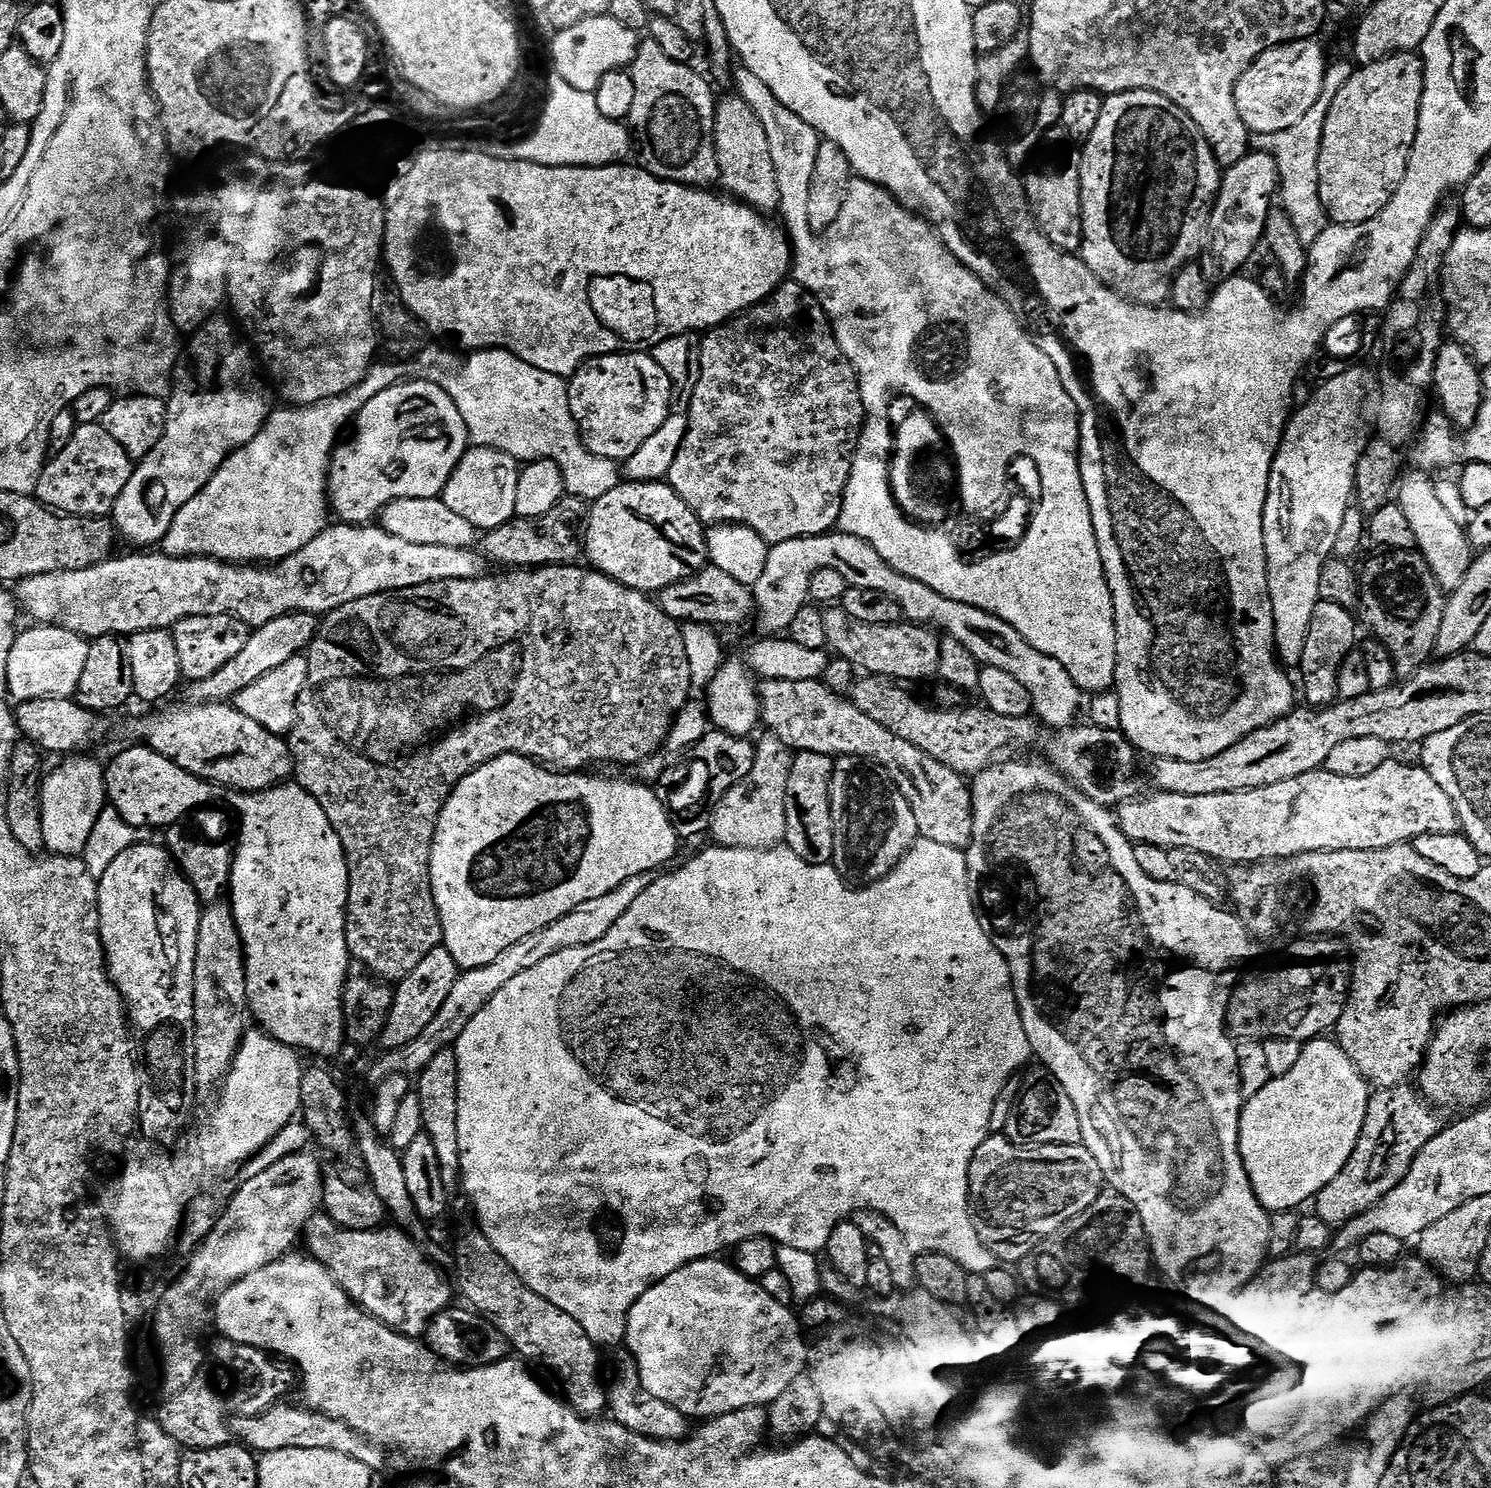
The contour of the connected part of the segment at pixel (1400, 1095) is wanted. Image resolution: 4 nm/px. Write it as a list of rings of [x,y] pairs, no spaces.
[[[1408,1084],[1373,1091],[1368,1097],[1366,1120],[1362,1122],[1354,1154],[1350,1154],[1346,1166],[1342,1166],[1342,1170],[1338,1170],[1314,1197],[1314,1214],[1322,1218],[1322,1222],[1342,1226],[1390,1194],[1406,1176],[1422,1146],[1440,1133],[1439,1114],[1415,1087]]]

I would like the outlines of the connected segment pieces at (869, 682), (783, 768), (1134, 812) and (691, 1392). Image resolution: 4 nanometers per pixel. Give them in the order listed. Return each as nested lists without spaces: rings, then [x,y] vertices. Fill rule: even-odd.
[[[865,675],[852,685],[850,699],[862,714],[874,718],[878,726],[886,726],[890,734],[898,734],[898,738],[910,742],[910,746],[918,746],[918,750],[930,754],[934,762],[942,762],[942,766],[959,772],[965,778],[989,767],[1003,748],[1028,748],[1036,740],[1038,724],[1031,715],[1010,718],[994,714],[983,706],[931,708],[900,688],[903,687],[899,683],[887,678]]]
[[[764,734],[760,741],[755,741],[754,764],[750,769],[748,777],[742,778],[729,792],[723,797],[715,801],[716,809],[710,814],[710,832],[712,828],[712,836],[717,845],[722,848],[741,848],[742,850],[766,850],[767,848],[778,848],[784,844],[784,835],[786,834],[786,782],[790,782],[790,766],[792,765],[793,749],[787,748],[777,736]]]
[[[1390,758],[1378,766],[1378,770],[1362,778],[1342,778],[1342,774],[1317,770],[1298,774],[1298,778],[1286,778],[1286,782],[1274,782],[1274,786],[1222,794],[1170,794],[1156,790],[1153,796],[1144,794],[1125,800],[1115,809],[1114,817],[1122,834],[1126,834],[1133,845],[1194,850],[1224,866],[1289,860],[1307,852],[1382,850],[1386,846],[1409,843],[1420,836],[1457,835],[1461,826],[1454,802],[1450,802],[1446,790],[1430,778],[1423,766],[1413,764],[1399,764],[1396,758]]]
[[[724,1258],[695,1260],[682,1266],[682,1270],[674,1270],[674,1274],[657,1280],[650,1290],[646,1290],[646,1294],[642,1294],[642,1298],[638,1298],[638,1302],[634,1302],[634,1306],[628,1312],[624,1344],[626,1349],[628,1348],[627,1355],[636,1362],[647,1395],[658,1398],[662,1402],[670,1402],[670,1406],[677,1408],[683,1416],[696,1422],[703,1422],[714,1416],[731,1416],[743,1408],[760,1408],[772,1404],[774,1398],[778,1398],[778,1394],[782,1394],[782,1390],[786,1390],[786,1386],[790,1386],[790,1382],[794,1382],[794,1378],[798,1378],[805,1371],[806,1336],[802,1331],[797,1313],[795,1316],[792,1310],[787,1304],[774,1302],[774,1298],[770,1298],[770,1294],[762,1290],[760,1283],[746,1278],[746,1274],[742,1274],[735,1263],[728,1261],[727,1264]]]

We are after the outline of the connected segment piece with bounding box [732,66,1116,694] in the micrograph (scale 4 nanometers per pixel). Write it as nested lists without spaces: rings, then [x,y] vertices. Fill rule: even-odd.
[[[737,67],[733,71],[732,82],[733,85],[736,84],[737,95],[740,95],[747,102],[762,126],[765,127],[766,138],[769,139],[770,158],[773,159],[774,172],[778,179],[778,212],[779,215],[784,215],[782,227],[789,244],[792,246],[791,275],[794,277],[795,283],[801,284],[806,291],[816,295],[818,302],[824,307],[828,319],[832,322],[832,331],[835,332],[836,341],[840,344],[841,350],[844,351],[844,357],[852,363],[852,369],[860,377],[860,401],[864,404],[864,430],[860,434],[860,444],[856,448],[856,457],[852,463],[848,484],[844,487],[843,497],[838,504],[839,531],[854,534],[854,538],[862,538],[862,542],[868,542],[894,571],[900,572],[906,578],[917,579],[918,582],[925,583],[926,586],[930,586],[931,590],[937,591],[938,594],[944,595],[948,599],[964,602],[969,606],[979,608],[979,610],[988,611],[990,614],[997,615],[1003,622],[1008,622],[1014,630],[1018,630],[1019,634],[1022,634],[1022,638],[1035,650],[1041,651],[1043,655],[1050,655],[1057,665],[1061,664],[1065,672],[1063,675],[1071,683],[1079,686],[1081,693],[1095,694],[1111,689],[1116,678],[1114,602],[1102,566],[1098,538],[1094,534],[1094,522],[1090,514],[1090,506],[1086,502],[1086,490],[1082,486],[1082,478],[1080,477],[1080,458],[1078,455],[1080,450],[1080,413],[1076,411],[1066,386],[1062,386],[1062,378],[1058,378],[1058,370],[1054,366],[1054,362],[1050,362],[1050,358],[1046,358],[1046,354],[1042,354],[1042,350],[1038,350],[1038,346],[1032,341],[1032,337],[1028,335],[1024,325],[1016,319],[1016,315],[966,265],[960,264],[954,258],[954,254],[950,254],[948,247],[940,241],[940,236],[936,233],[935,228],[923,216],[908,211],[896,197],[892,196],[886,189],[878,187],[876,183],[870,183],[870,181],[857,176],[853,177],[847,188],[838,219],[826,231],[814,233],[807,224],[806,205],[809,203],[810,183],[818,148],[822,141],[820,134],[809,123],[802,121],[802,118],[798,118],[793,111],[783,106],[782,102],[779,102],[778,98],[775,97],[774,92],[760,78],[751,74],[748,68]],[[884,388],[904,388],[904,396],[907,392],[912,392],[911,403],[923,409],[944,436],[952,436],[952,444],[956,444],[956,456],[960,456],[960,476],[964,476],[964,500],[967,501],[967,504],[972,504],[972,508],[980,508],[980,504],[992,504],[992,496],[996,496],[996,484],[999,484],[1000,480],[1004,480],[1004,464],[1008,464],[1008,456],[1016,456],[1016,452],[1032,452],[1032,456],[1036,456],[1036,460],[1040,460],[1039,474],[1041,474],[1041,485],[1046,493],[1045,502],[1042,504],[1040,513],[1036,516],[1036,528],[1032,528],[1032,536],[1028,536],[1028,540],[1024,540],[1024,548],[1020,548],[1020,552],[1012,552],[1012,556],[997,556],[995,560],[979,564],[979,567],[965,568],[964,565],[957,563],[956,556],[953,556],[952,545],[948,544],[944,537],[936,536],[935,532],[916,532],[916,528],[904,524],[904,520],[900,520],[900,516],[896,516],[896,508],[892,508],[892,496],[888,496],[888,484],[884,484],[884,452],[888,452],[888,428],[884,428],[884,420],[890,414],[884,408]]]

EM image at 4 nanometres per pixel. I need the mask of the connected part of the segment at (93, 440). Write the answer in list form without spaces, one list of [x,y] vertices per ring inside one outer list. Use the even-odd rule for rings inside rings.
[[[81,424],[74,430],[66,450],[45,463],[34,496],[57,514],[111,517],[116,500],[130,482],[134,461],[110,438],[101,424]]]

